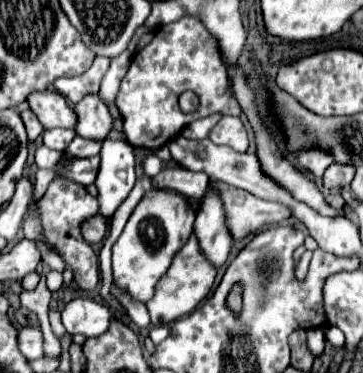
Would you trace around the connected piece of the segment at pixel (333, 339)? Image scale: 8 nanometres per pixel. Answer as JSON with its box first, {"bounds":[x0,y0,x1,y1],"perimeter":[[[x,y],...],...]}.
{"bounds":[325,327,345,347],"perimeter":[[[325,327],[325,337],[327,337],[327,341],[329,341],[331,345],[335,345],[335,347],[343,347],[343,345],[345,345],[343,331],[337,329],[337,327]]]}

